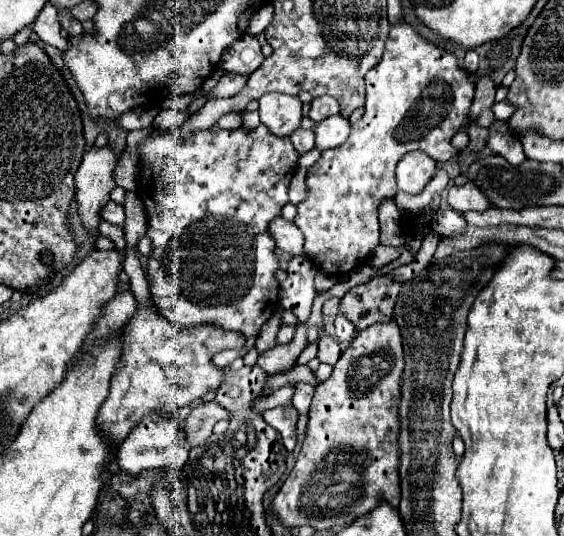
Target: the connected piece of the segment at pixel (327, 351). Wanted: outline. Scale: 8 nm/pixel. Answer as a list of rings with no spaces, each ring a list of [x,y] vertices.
[[[325,333],[325,335],[319,339],[319,353],[317,353],[319,361],[321,361],[321,363],[327,363],[327,365],[335,365],[335,361],[339,359],[339,353],[341,353],[339,343]]]

